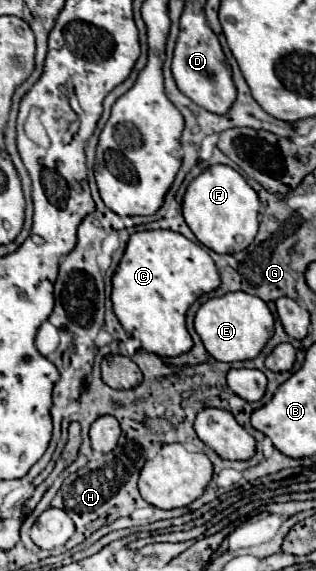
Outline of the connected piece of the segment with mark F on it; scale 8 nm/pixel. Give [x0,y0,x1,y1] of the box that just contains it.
[183,165,259,253]

